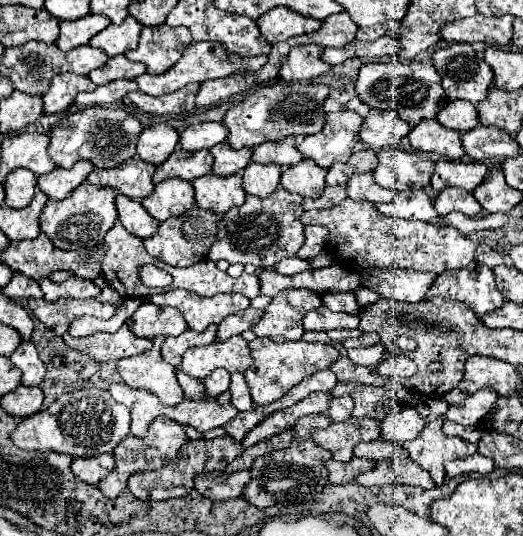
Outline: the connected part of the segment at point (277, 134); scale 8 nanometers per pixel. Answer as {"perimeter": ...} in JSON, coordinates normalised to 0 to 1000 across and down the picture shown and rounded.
{"perimeter":[[[526,155],[484,166],[461,192],[446,196],[430,218],[426,233],[434,237],[438,252],[434,263],[446,278],[465,274],[491,274],[507,263],[537,263],[553,252],[595,252],[614,244],[621,229],[618,188],[629,181],[625,159],[598,159],[598,155]]]}

